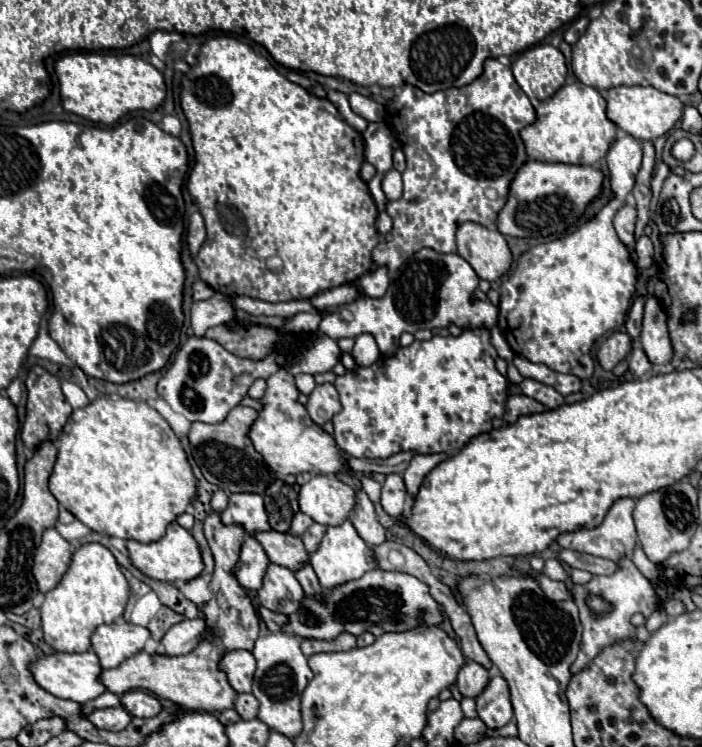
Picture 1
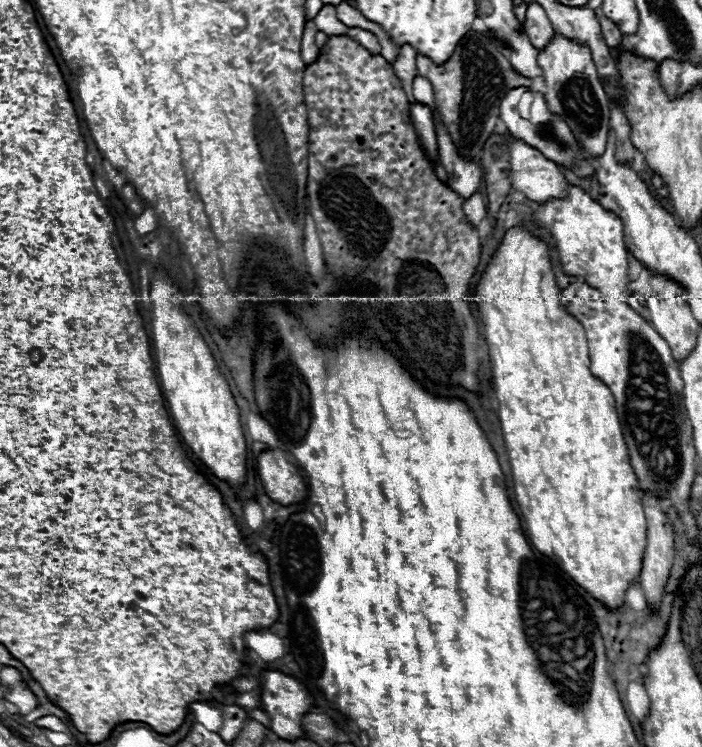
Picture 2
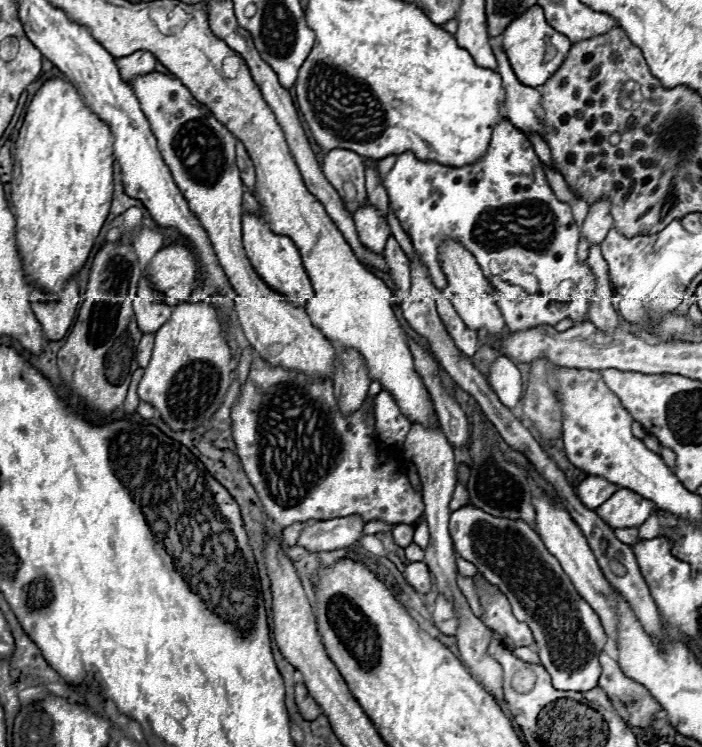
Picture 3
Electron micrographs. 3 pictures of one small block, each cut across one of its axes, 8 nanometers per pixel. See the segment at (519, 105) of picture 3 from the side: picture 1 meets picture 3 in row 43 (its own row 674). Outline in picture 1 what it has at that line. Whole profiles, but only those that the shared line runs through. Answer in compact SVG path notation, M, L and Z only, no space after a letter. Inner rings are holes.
M494 672L488 682L488 688L480 696L476 696L476 712L478 718L492 730L502 728L512 720L512 704L506 680Z

